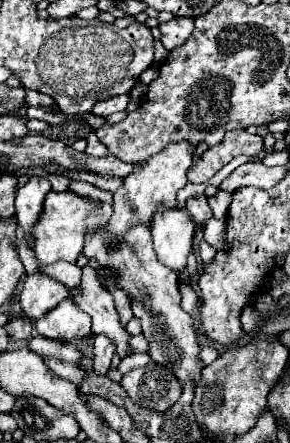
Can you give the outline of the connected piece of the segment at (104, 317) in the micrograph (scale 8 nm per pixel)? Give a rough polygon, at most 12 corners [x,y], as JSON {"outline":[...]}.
{"outline":[[85,265],[71,301],[93,317],[93,333],[117,343],[127,355],[129,333],[119,323],[109,291]]}

